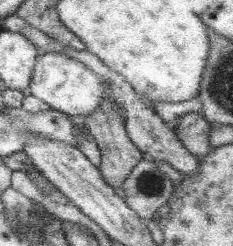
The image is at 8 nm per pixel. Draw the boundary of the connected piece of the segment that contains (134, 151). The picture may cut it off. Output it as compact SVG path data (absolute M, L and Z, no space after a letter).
M102 101L94 113L81 118L81 123L87 128L88 134L92 136L92 140L100 149L101 165L99 171L102 173L103 179L112 188L122 186L123 180L126 180L130 171L144 158L143 152L140 152L130 140L124 121L118 113L118 106L115 107L112 101Z

